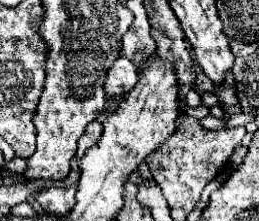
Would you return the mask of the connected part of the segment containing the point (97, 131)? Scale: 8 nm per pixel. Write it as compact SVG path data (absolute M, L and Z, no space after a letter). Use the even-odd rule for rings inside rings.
M92 121L92 123L86 127L86 133L78 139L78 153L76 153L76 157L78 157L78 159L84 157L86 149L90 149L90 147L100 139L100 135L102 135L102 123Z

